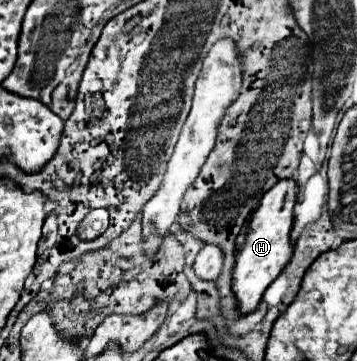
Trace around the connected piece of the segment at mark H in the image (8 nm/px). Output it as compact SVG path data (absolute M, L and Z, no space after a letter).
M292 179L278 181L266 195L260 199L258 209L242 227L236 241L236 265L232 271L232 291L238 301L238 311L242 315L252 313L268 289L268 285L282 273L286 263L292 257L290 231L294 223L294 203L296 203L296 183Z

